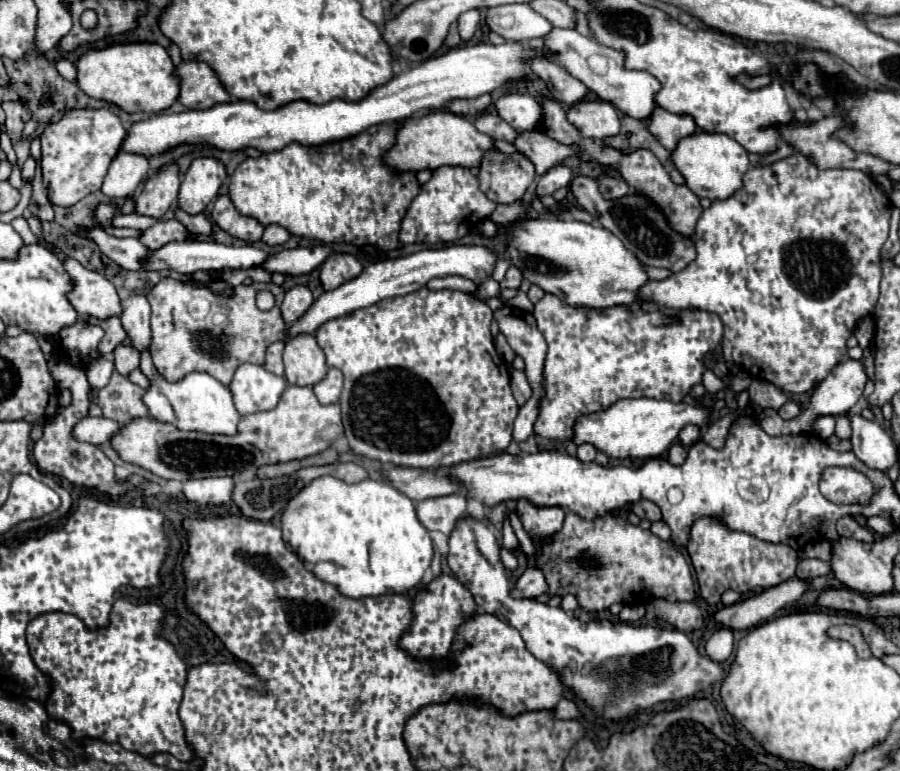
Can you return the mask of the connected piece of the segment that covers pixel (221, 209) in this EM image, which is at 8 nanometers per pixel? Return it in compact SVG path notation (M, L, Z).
M218 195L216 205L212 209L212 219L216 221L216 225L222 231L230 233L232 237L250 241L250 243L260 241L260 237L264 233L264 227L256 219L246 217L246 215L236 211L236 207L232 205L228 195Z

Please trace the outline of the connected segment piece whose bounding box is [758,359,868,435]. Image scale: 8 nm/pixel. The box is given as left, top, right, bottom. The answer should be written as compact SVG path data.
M846 359L846 361L838 363L838 365L832 369L832 375L828 375L828 379L824 379L824 383L820 383L820 385L814 389L812 399L810 399L810 405L808 405L796 419L784 421L774 409L766 409L766 411L760 415L758 423L760 423L760 427L762 427L768 435L798 435L798 433L810 433L810 431L812 431L812 425L816 423L816 419L820 419L820 417L824 417L824 415L838 417L838 415L842 415L842 413L848 413L848 411L858 403L858 399L862 397L866 379L868 379L868 375L864 373L862 363L860 363L860 361Z

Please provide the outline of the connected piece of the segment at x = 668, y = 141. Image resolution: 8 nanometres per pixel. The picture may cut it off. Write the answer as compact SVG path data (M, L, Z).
M656 109L648 121L648 129L668 151L674 151L680 139L694 133L696 123L690 115L674 115L666 109Z

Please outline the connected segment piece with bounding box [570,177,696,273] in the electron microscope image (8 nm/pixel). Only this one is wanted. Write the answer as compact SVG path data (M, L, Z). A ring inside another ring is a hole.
M574 177L570 183L570 189L578 201L578 205L582 209L586 209L602 227L610 229L630 251L634 251L638 255L638 259L650 267L666 267L674 273L682 271L684 267L688 267L688 263L692 263L692 259L696 257L696 249L694 249L694 241L692 237L686 237L678 231L674 231L666 219L666 215L660 211L660 207L656 207L656 203L652 203L652 199L648 199L646 195L640 193L628 193L620 199L614 201L606 201L594 179L588 177Z

